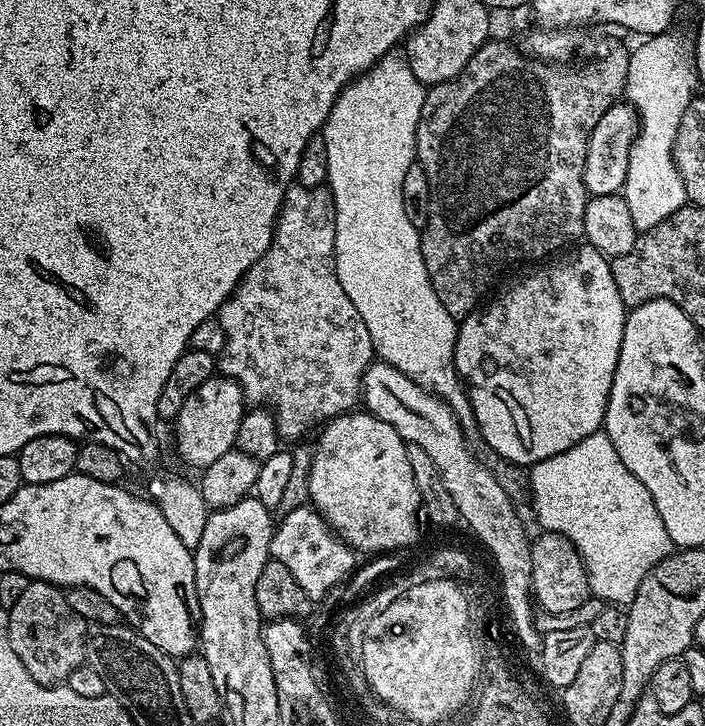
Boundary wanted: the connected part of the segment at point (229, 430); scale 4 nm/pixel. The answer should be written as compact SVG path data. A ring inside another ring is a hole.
M213 374L198 386L198 390L194 390L194 394L190 394L190 398L186 398L182 410L178 410L174 421L177 450L197 470L208 468L210 462L218 462L222 454L236 448L238 426L242 426L245 411L246 401L240 383L229 376Z

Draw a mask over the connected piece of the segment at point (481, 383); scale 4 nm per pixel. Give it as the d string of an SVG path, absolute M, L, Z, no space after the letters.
M586 242L573 247L573 252L565 251L565 256L557 255L557 260L549 259L547 262L536 262L525 272L520 272L512 281L508 288L504 288L492 301L481 303L472 309L467 317L459 321L456 329L456 345L454 346L454 362L456 363L456 373L466 385L468 401L472 403L472 413L476 419L475 427L480 428L480 436L501 456L504 460L509 460L512 464L525 464L531 466L542 462L546 458L554 458L554 454L562 454L562 450L570 450L582 438L590 434L601 431L606 406L610 398L610 386L614 382L614 370L618 366L618 354L622 346L622 334L624 333L624 318L626 315L626 305L618 294L618 286L614 282L612 265L609 257L603 256L597 248L591 248Z

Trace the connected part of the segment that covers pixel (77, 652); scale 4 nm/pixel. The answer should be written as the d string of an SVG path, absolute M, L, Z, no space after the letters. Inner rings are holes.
M33 580L26 594L22 594L9 611L12 613L8 616L6 639L14 646L14 654L18 654L22 666L26 666L39 684L56 686L67 681L69 674L86 660L84 643L90 640L89 621L76 611L73 601L64 596L67 596L65 589L45 580Z

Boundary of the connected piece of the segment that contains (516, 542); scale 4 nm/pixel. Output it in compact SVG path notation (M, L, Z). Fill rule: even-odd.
M374 362L366 370L364 375L364 387L362 389L363 407L371 416L382 418L382 422L390 422L390 426L394 426L394 430L398 430L398 434L408 444L417 444L422 446L422 450L426 450L426 454L430 454L430 458L434 458L434 466L438 466L438 470L444 471L444 480L447 481L448 489L451 489L452 495L456 498L456 511L463 512L463 523L468 526L469 530L485 544L487 555L491 556L493 564L499 562L501 571L506 576L506 591L510 598L510 615L513 617L520 616L528 618L524 626L528 631L518 631L516 636L518 639L524 639L524 644L532 650L539 649L542 643L541 633L537 632L535 619L532 619L534 611L534 595L532 592L532 546L530 543L530 535L524 529L524 524L520 521L520 516L516 513L516 508L512 505L512 500L508 497L506 489L500 485L500 480L468 449L468 440L465 429L460 427L460 420L452 412L452 408L446 400L441 400L434 392L429 392L418 382L414 382L410 378L406 378L406 374L402 374L402 370L398 370L394 366L383 362Z

